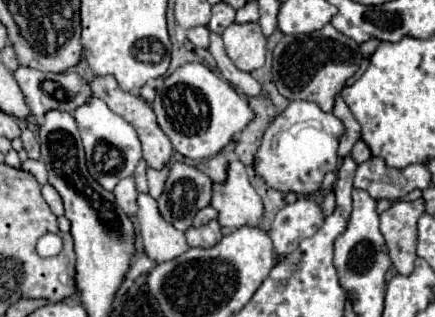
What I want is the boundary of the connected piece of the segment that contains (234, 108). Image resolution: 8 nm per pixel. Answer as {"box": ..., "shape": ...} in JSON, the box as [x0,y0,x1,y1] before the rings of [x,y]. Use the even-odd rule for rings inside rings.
{"box":[153,62,255,160],"shape":[[[189,62],[167,76],[163,88],[157,90],[153,110],[159,128],[169,136],[173,148],[191,160],[217,156],[255,118],[249,100],[201,62]]]}

